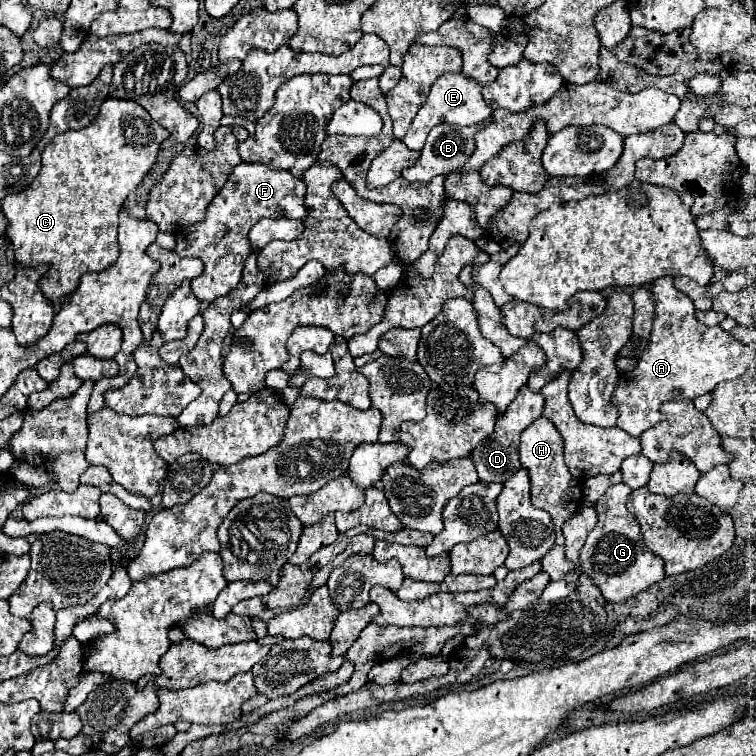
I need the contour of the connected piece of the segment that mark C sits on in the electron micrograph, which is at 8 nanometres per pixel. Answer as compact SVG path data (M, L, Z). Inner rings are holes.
M107 98L89 126L57 134L53 142L45 146L41 172L25 192L3 198L3 212L9 220L7 236L15 248L15 262L21 266L49 264L47 274L39 280L39 288L51 304L59 302L61 296L73 294L85 272L103 272L117 262L117 214L129 192L155 164L159 144L165 138L169 138L169 132L161 128L145 108L131 100Z

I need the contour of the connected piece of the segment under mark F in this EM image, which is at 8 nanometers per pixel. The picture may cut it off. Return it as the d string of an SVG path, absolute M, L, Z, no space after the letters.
M239 164L229 174L229 182L223 186L217 200L209 204L207 216L197 226L187 226L185 230L175 232L179 256L199 258L205 264L201 276L191 280L191 290L201 302L215 302L221 296L227 296L241 280L241 270L245 256L249 256L247 234L253 224L261 218L305 218L305 182L295 178L287 170L273 170L265 164Z

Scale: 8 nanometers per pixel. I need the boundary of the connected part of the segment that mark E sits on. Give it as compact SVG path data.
M463 74L439 76L431 86L431 92L429 92L425 104L419 108L417 116L413 118L409 132L405 134L403 142L411 150L421 150L423 144L425 144L425 138L431 132L433 126L443 124L443 122L459 124L459 126L471 126L471 124L477 124L477 122L483 122L485 118L489 118L491 112L493 112L491 106L487 106L485 100L481 98L481 86L475 86L475 82L471 82Z

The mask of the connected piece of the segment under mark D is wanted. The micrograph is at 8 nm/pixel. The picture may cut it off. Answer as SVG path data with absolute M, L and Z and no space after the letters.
M525 386L525 390L521 390L521 394L517 394L517 398L509 404L505 414L501 418L497 418L495 432L489 438L485 438L485 442L481 442L481 446L477 446L471 454L471 460L475 462L475 468L477 468L481 482L487 482L487 484L489 482L507 482L521 468L521 464L519 464L519 436L541 414L543 414L541 392L531 392Z

